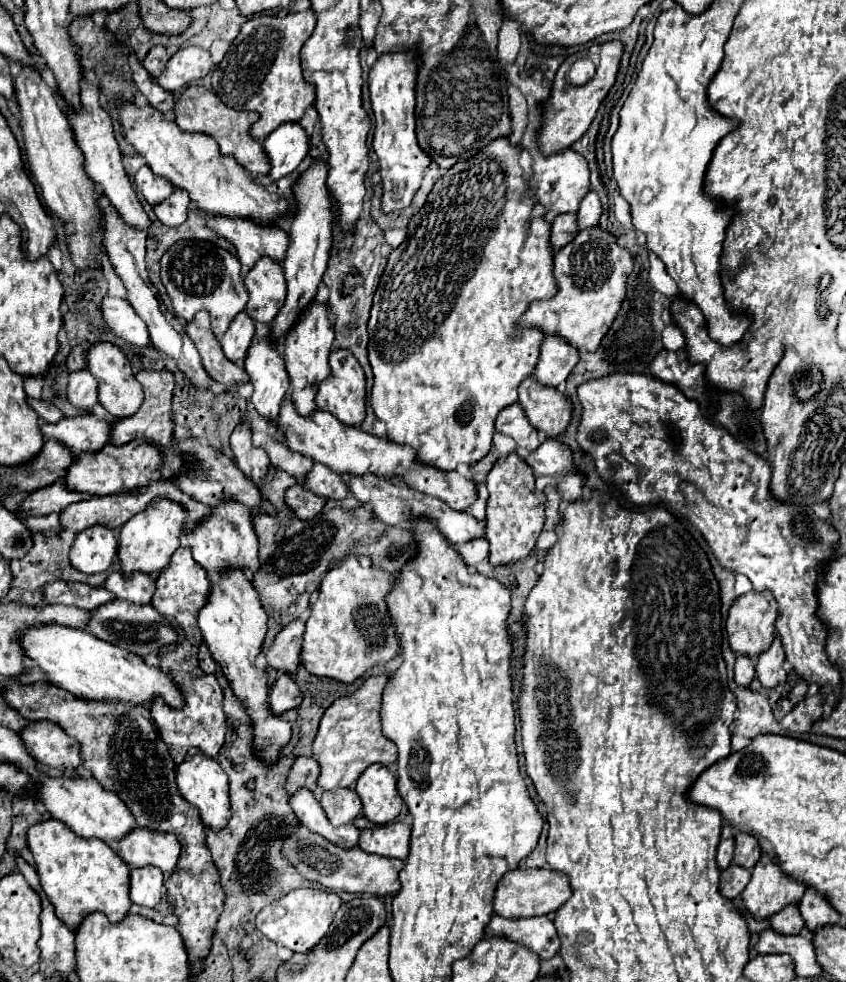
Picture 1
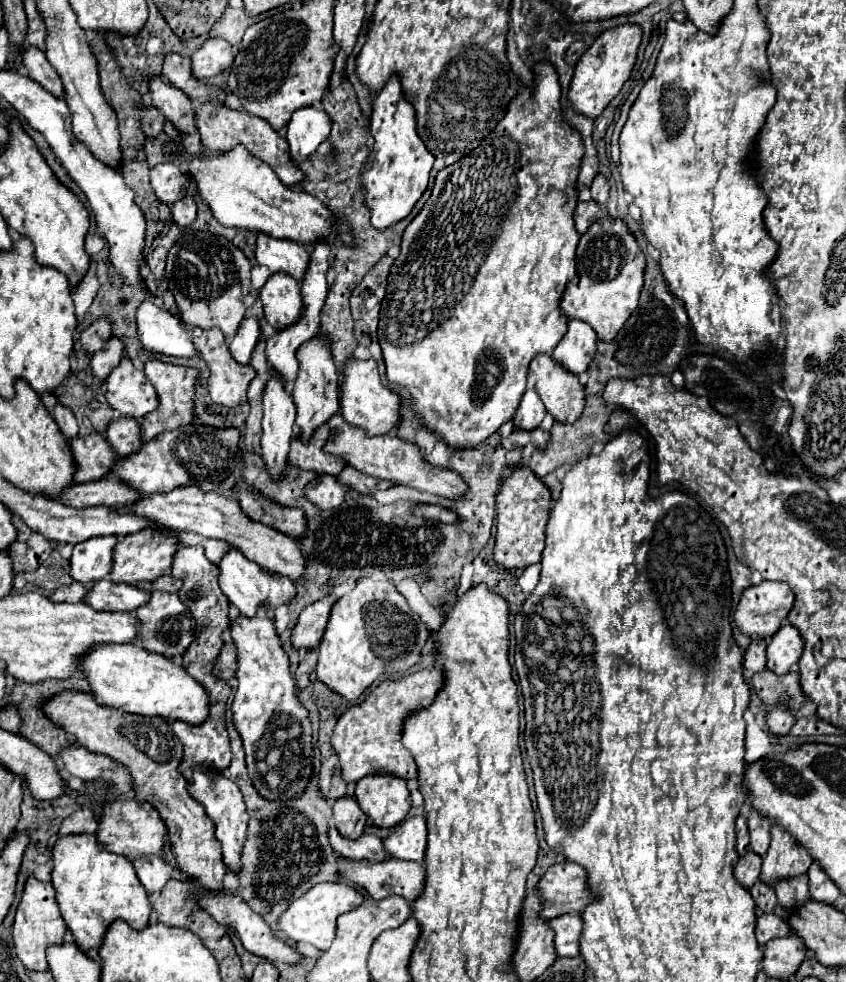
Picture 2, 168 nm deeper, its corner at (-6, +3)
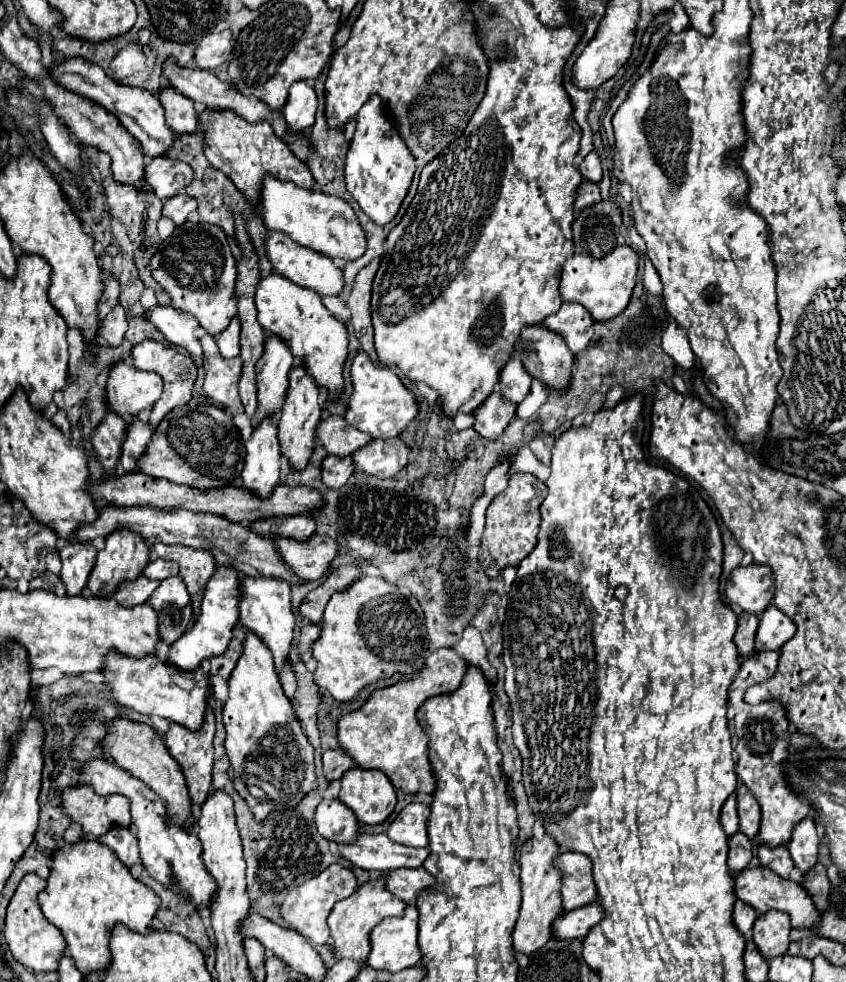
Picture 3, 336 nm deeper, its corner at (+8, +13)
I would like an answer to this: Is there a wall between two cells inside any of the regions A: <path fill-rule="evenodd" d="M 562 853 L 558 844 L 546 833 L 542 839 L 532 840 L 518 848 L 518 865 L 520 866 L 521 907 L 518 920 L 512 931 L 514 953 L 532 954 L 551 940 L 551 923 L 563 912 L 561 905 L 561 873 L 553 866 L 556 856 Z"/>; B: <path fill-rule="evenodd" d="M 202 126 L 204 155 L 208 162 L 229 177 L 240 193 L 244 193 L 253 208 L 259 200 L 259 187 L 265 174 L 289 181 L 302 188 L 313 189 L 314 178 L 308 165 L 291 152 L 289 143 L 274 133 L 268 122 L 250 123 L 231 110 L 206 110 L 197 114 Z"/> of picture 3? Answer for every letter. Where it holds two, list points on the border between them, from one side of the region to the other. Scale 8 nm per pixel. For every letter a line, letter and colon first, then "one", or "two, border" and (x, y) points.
A: one
B: one

